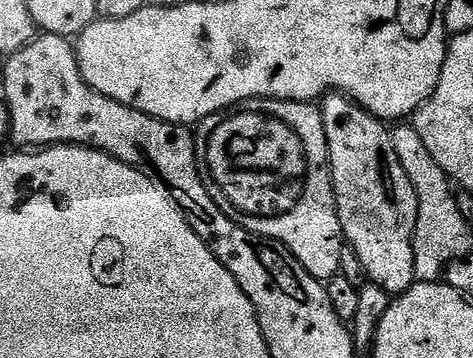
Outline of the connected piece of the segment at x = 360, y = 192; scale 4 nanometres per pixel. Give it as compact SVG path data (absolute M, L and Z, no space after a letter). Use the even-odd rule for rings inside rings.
M327 93L321 98L320 108L345 244L360 259L369 284L379 285L392 295L408 291L416 284L414 232L418 200L404 167L400 167L400 159L396 159L391 130L387 122L371 115L345 93Z

